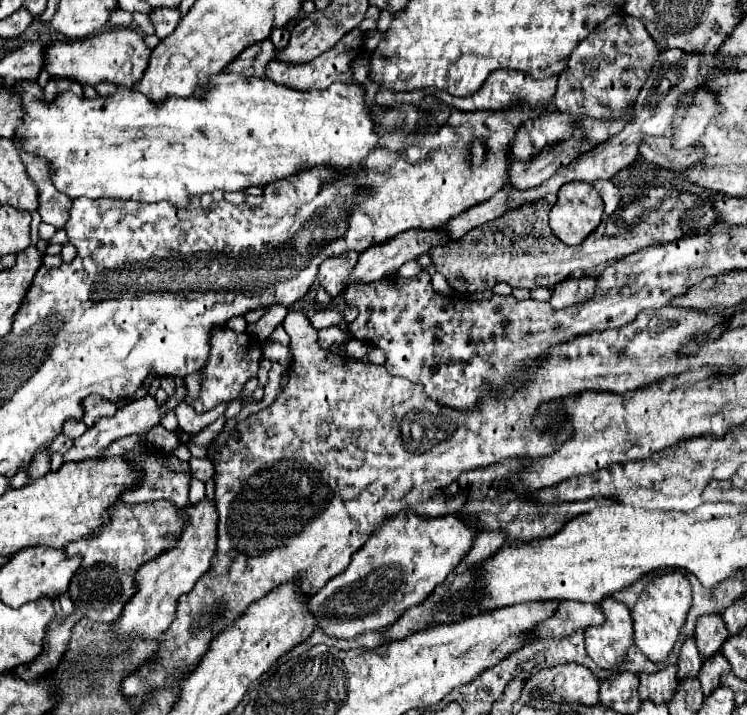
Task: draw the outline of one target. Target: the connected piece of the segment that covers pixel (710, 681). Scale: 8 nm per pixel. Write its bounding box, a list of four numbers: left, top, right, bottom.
[699,653,731,695]

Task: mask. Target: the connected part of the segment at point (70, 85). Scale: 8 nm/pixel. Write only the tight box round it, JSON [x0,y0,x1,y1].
[54,79,83,95]

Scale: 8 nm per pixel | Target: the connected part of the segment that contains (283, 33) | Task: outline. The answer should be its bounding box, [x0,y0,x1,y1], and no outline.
[269,27,289,51]

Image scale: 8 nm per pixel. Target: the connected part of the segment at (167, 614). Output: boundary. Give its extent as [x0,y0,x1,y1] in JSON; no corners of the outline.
[117,499,217,639]

